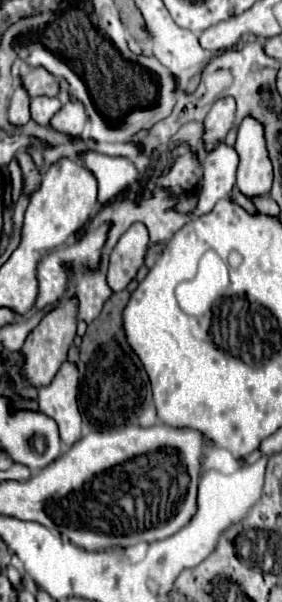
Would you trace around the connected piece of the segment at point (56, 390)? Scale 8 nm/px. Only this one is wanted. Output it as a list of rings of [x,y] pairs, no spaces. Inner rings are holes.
[[[63,362],[51,386],[39,388],[39,410],[53,418],[59,426],[61,440],[71,446],[81,438],[81,414],[77,406],[79,370],[73,362]]]

